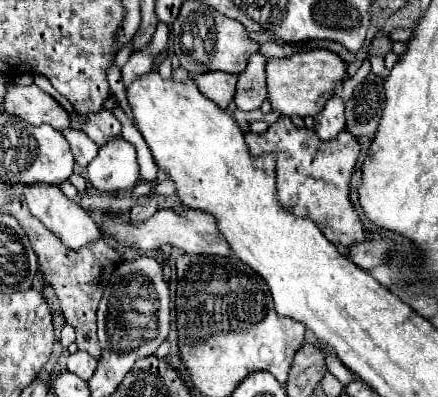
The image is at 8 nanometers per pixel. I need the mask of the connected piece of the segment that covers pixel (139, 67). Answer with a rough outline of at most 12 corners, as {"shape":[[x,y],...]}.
{"shape":[[159,24],[153,40],[131,54],[121,68],[125,86],[153,70],[153,60],[167,48],[167,24]]}

